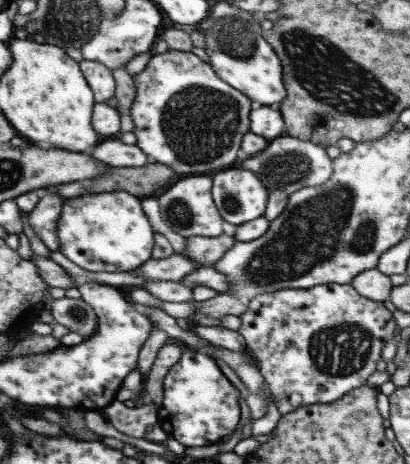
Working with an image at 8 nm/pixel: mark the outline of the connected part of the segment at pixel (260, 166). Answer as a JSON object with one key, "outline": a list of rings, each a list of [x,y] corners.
{"outline":[[[284,134],[273,139],[260,153],[241,161],[237,168],[253,171],[268,192],[283,191],[287,197],[299,189],[323,185],[331,177],[331,159],[325,154],[325,148]]]}

